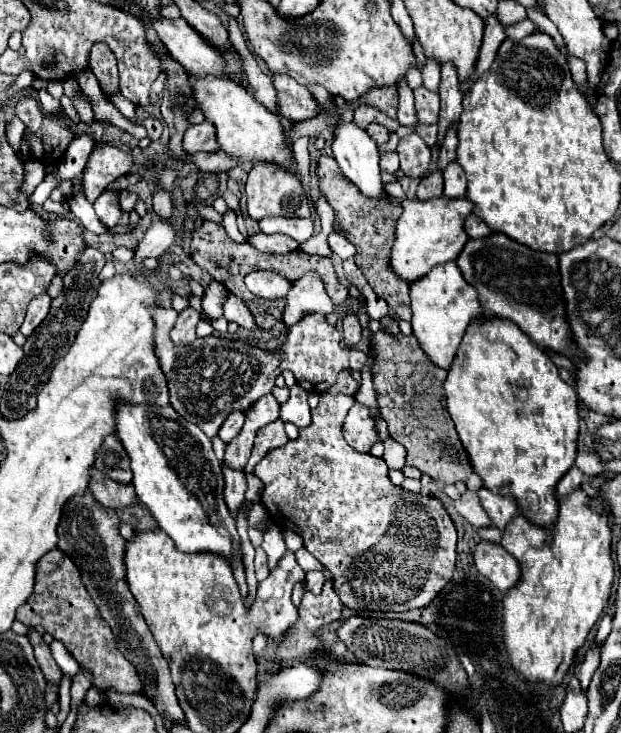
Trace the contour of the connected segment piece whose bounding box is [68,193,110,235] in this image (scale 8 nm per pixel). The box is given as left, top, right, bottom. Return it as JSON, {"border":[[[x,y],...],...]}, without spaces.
{"border":[[[74,193],[68,203],[70,203],[70,211],[72,211],[74,217],[82,223],[84,229],[88,229],[88,231],[92,231],[92,233],[96,233],[96,235],[110,233],[110,229],[96,217],[94,207],[92,207],[92,203],[84,197],[84,193]]]}

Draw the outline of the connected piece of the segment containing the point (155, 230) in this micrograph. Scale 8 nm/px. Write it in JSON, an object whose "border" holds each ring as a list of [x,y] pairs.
{"border":[[[158,219],[152,223],[152,227],[146,231],[146,235],[142,237],[142,241],[136,247],[134,259],[136,263],[140,263],[144,257],[160,257],[164,255],[170,245],[176,239],[176,229],[174,223],[170,219]]]}

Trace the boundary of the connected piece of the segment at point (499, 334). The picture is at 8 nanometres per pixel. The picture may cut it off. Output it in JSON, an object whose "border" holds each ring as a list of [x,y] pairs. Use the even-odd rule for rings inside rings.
{"border":[[[484,315],[468,325],[454,363],[448,369],[444,391],[448,413],[484,487],[494,493],[514,495],[520,511],[528,519],[538,525],[552,525],[558,515],[554,487],[574,465],[578,439],[578,395],[572,385],[560,379],[552,359],[516,323]]]}

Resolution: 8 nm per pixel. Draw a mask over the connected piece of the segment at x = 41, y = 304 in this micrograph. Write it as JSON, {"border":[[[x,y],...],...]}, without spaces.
{"border":[[[46,293],[30,301],[26,319],[24,319],[22,327],[20,327],[20,333],[24,333],[24,335],[28,337],[28,335],[36,329],[36,325],[40,325],[40,323],[46,319],[46,315],[48,315],[48,311],[50,311],[50,301],[52,301],[52,299],[50,299]]]}

